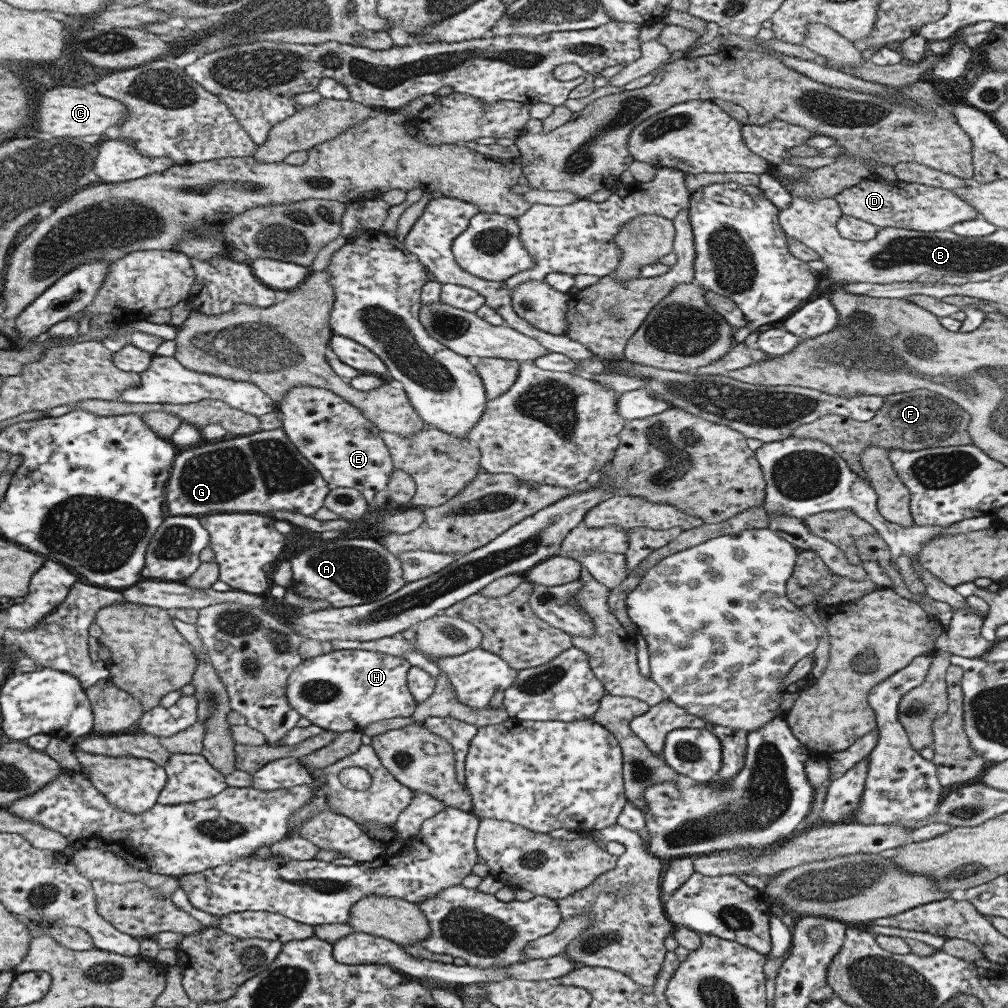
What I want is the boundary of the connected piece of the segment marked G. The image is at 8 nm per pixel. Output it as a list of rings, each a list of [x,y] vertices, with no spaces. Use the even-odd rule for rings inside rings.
[[[281,429],[259,430],[255,433],[234,436],[233,439],[206,442],[188,449],[180,449],[172,474],[167,482],[165,508],[172,516],[201,516],[218,513],[270,514],[273,510],[292,510],[304,516],[314,516],[322,506],[332,487],[316,468],[300,455],[300,451]]]

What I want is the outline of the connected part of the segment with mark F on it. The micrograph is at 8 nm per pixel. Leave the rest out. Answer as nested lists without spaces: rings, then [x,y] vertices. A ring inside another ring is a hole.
[[[914,390],[884,396],[884,405],[882,405],[875,415],[866,422],[852,420],[851,417],[838,416],[837,414],[827,414],[826,416],[817,418],[814,422],[803,424],[792,431],[791,436],[794,438],[811,438],[812,440],[821,440],[832,447],[854,473],[858,473],[869,484],[869,480],[865,478],[864,469],[860,465],[860,456],[866,447],[870,445],[884,447],[890,450],[892,447],[904,449],[904,452],[916,452],[923,448],[936,448],[944,445],[972,445],[973,440],[969,435],[969,414],[962,407],[959,407],[948,398],[931,392],[930,390]]]

